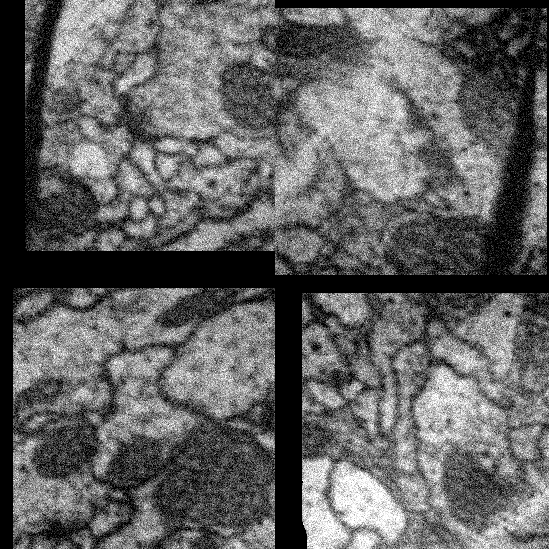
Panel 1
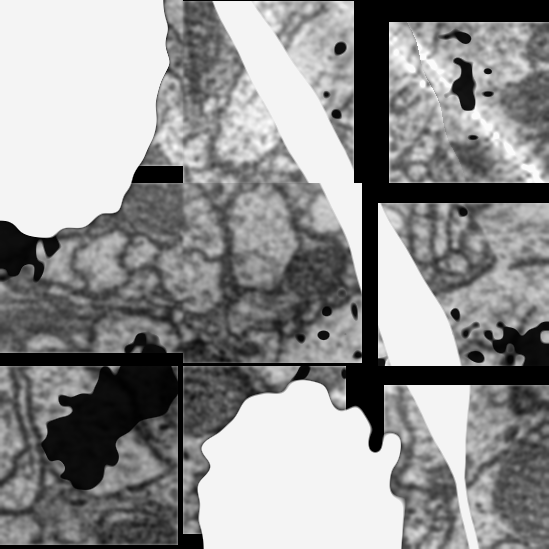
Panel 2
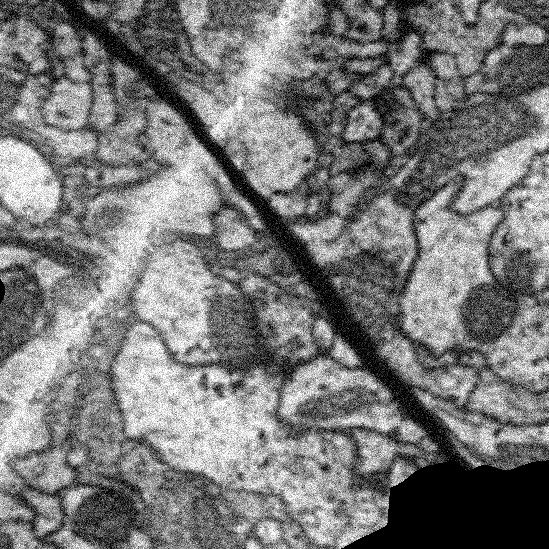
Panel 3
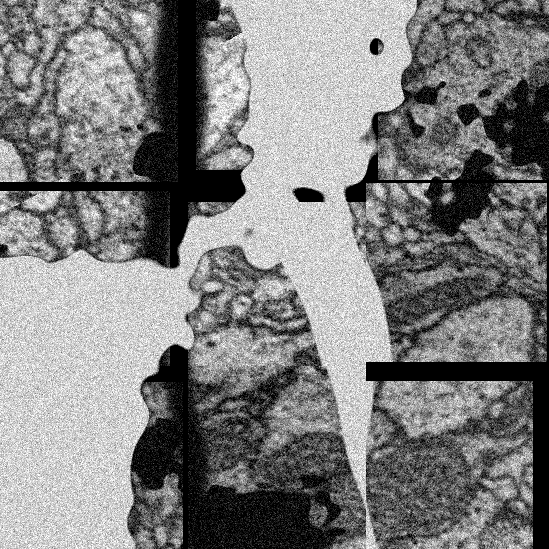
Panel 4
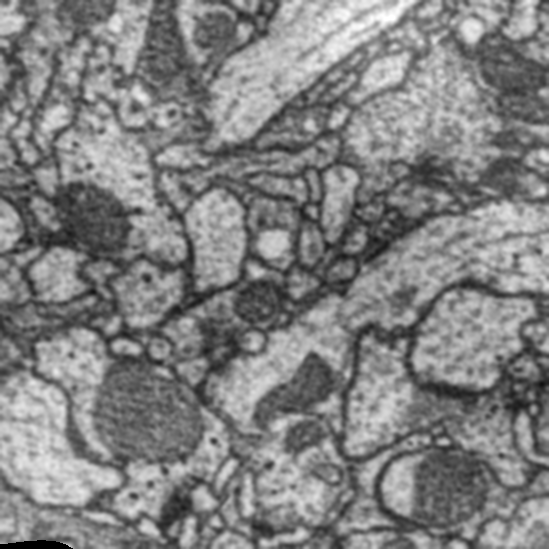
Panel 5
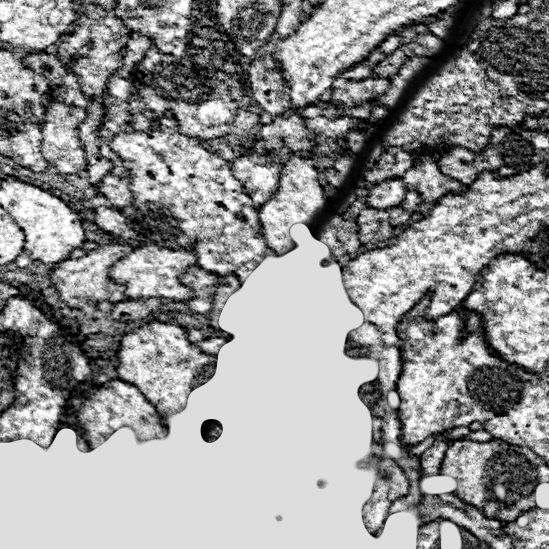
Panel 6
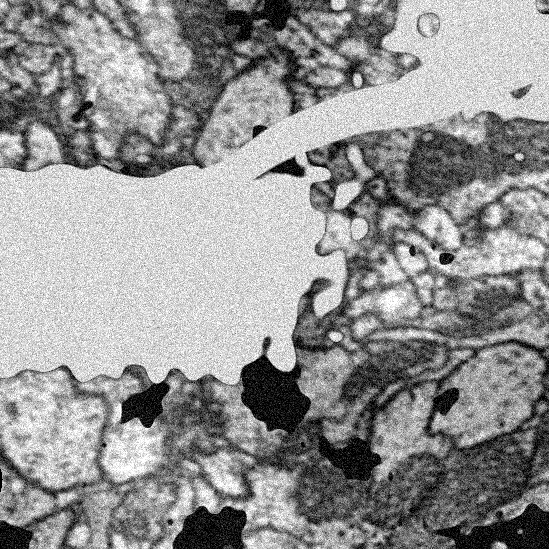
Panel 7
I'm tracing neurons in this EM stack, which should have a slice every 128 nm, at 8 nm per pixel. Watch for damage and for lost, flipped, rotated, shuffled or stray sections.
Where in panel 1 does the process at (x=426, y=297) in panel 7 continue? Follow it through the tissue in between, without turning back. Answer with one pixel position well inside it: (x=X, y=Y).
(x=140, y=208)

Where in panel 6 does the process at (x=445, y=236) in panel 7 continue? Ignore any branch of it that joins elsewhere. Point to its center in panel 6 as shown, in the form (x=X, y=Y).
(x=387, y=194)

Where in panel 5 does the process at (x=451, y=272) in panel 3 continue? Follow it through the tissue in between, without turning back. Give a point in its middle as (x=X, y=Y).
(x=384, y=404)

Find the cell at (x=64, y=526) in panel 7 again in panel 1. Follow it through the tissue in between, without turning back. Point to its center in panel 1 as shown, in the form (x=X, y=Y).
(x=311, y=211)

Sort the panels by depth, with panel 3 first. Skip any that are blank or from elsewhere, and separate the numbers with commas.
3, 6, 5, 2, 1, 4, 7

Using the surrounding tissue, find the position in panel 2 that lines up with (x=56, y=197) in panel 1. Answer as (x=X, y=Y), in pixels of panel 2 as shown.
(x=309, y=246)

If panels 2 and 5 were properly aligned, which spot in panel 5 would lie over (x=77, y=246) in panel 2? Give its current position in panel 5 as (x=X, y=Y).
(x=8, y=265)

